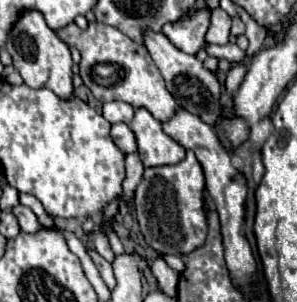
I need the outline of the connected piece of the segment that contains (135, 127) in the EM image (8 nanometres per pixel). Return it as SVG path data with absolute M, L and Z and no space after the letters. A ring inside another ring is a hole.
M146 108L136 110L130 128L136 134L138 154L146 168L178 164L180 160L184 160L186 150L176 140L164 134L162 124Z

